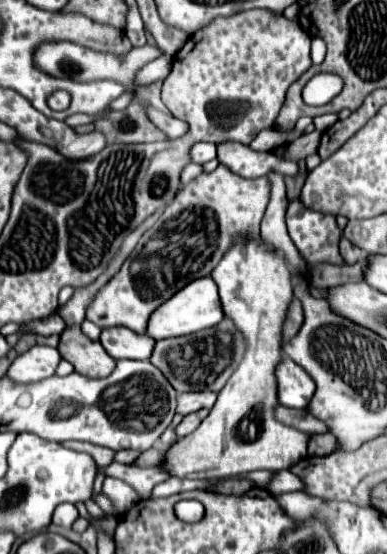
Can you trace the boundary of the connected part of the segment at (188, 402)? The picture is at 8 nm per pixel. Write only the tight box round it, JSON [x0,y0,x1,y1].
[177,391,217,415]

